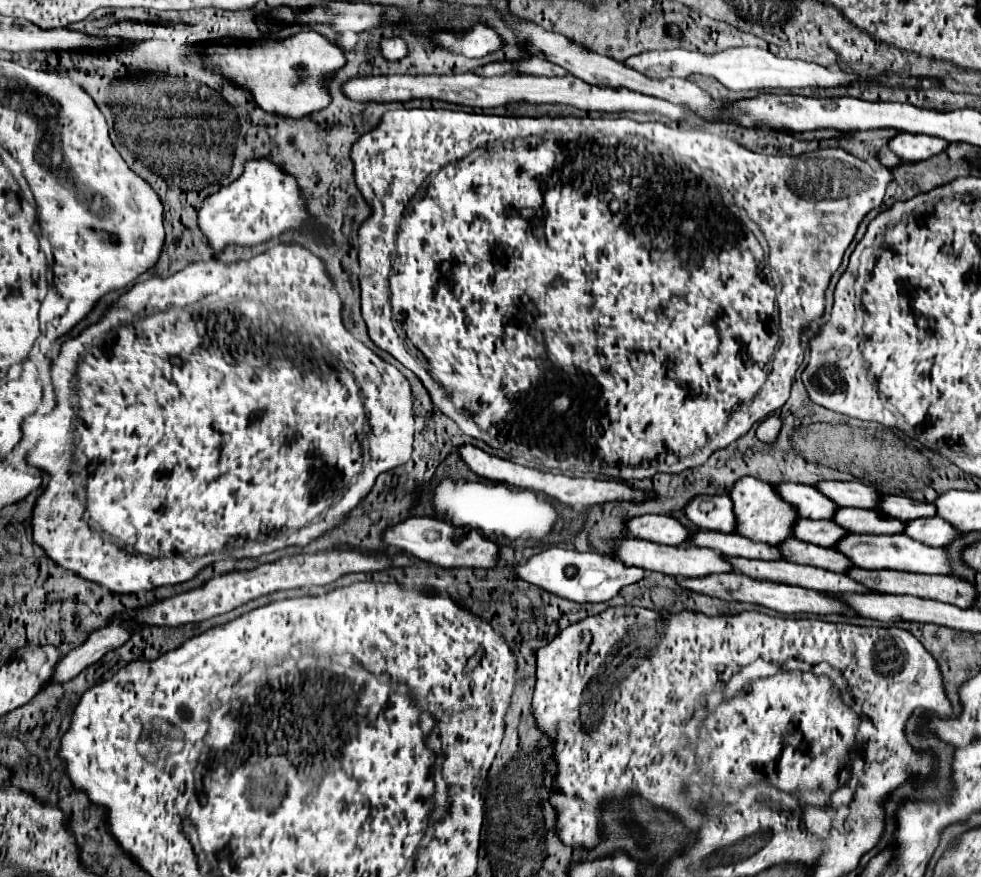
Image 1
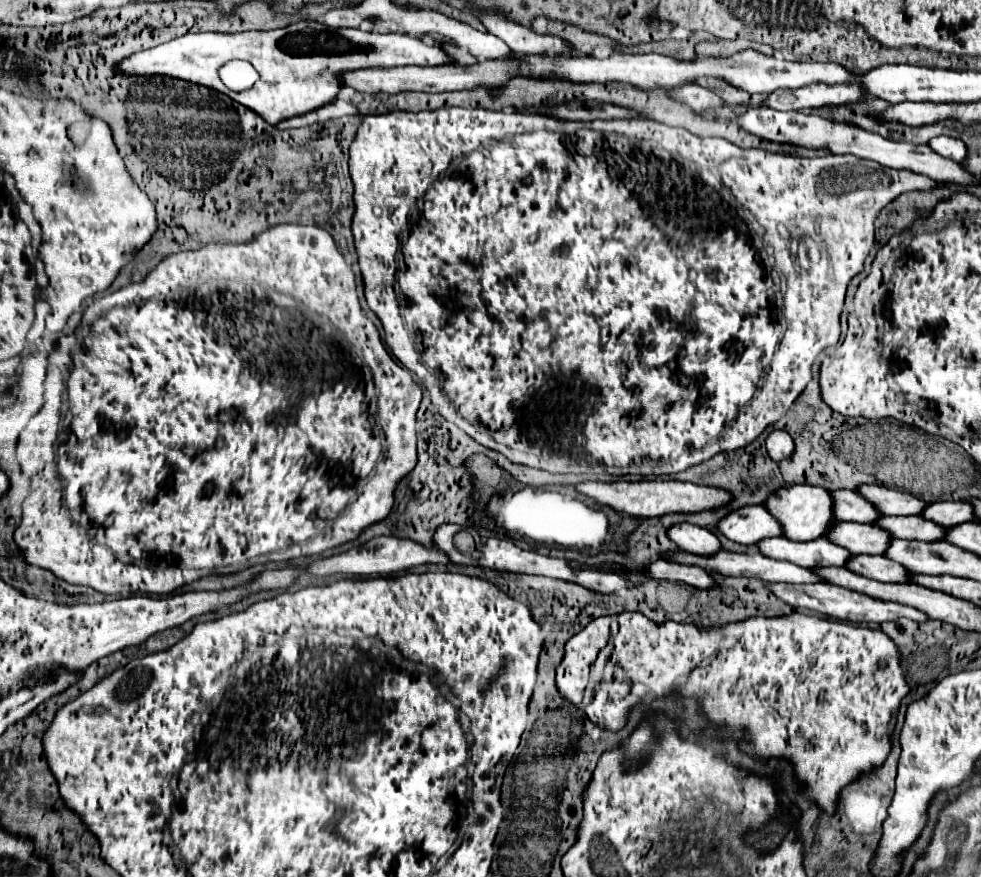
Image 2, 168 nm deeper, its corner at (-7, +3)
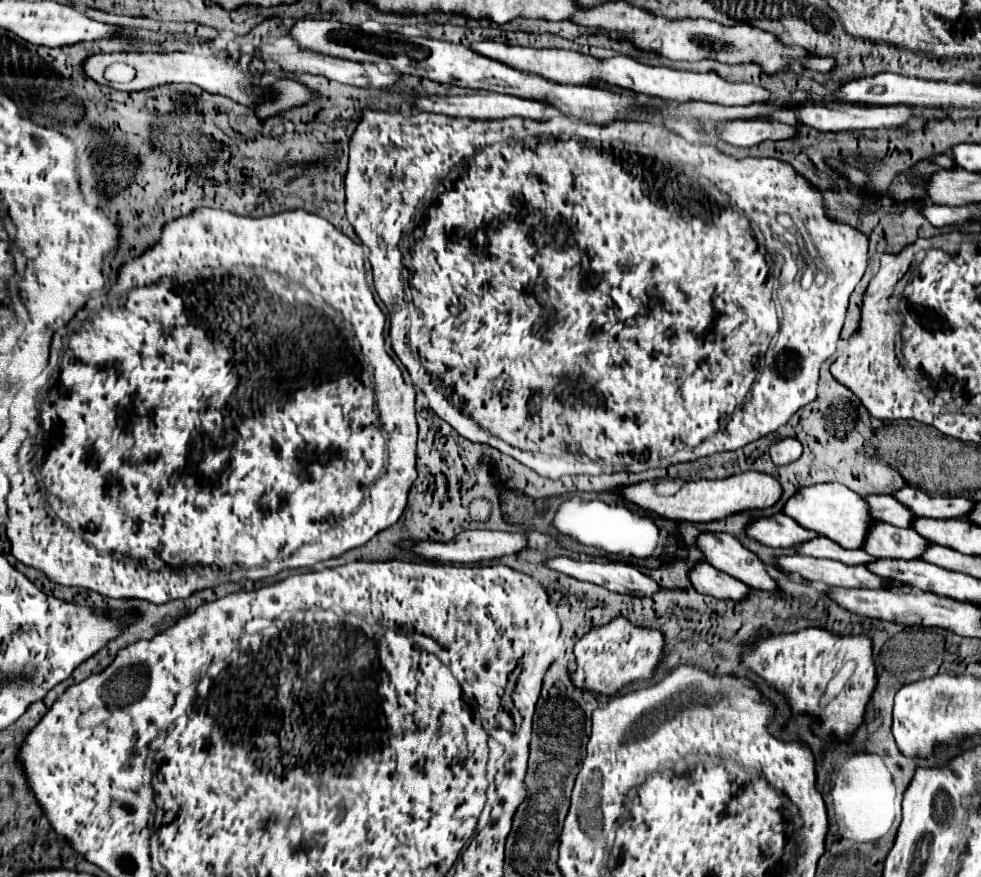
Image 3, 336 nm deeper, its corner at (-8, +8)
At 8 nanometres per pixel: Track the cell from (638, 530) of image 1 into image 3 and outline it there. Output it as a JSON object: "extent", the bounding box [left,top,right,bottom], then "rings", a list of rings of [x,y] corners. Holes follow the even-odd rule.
{"extent":[699,533,779,591],"rings":[[[703,533],[699,537],[699,549],[715,569],[743,581],[749,587],[765,591],[779,589],[777,581],[767,573],[765,563],[759,561],[759,557],[743,547],[735,537],[727,533]]]}

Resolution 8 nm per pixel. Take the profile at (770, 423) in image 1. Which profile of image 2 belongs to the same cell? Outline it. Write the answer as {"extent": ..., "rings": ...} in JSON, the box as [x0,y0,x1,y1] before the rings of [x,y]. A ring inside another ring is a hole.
{"extent":[766,430,794,460],"rings":[[[774,430],[766,438],[766,450],[772,460],[782,460],[792,454],[794,442],[786,430]]]}

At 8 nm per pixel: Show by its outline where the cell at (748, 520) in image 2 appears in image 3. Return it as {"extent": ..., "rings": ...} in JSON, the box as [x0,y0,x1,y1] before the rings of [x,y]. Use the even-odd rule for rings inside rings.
{"extent":[747,513,819,549],"rings":[[[777,513],[771,519],[761,517],[761,519],[753,521],[747,529],[747,535],[757,539],[763,545],[783,547],[783,549],[799,547],[801,543],[807,543],[807,541],[819,537],[815,531],[801,527],[797,521],[793,521],[785,513]]]}

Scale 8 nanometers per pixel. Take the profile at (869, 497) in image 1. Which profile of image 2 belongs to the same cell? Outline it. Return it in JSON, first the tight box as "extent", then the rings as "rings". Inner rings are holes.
{"extent":[856,484,926,516],"rings":[[[862,484],[856,488],[868,502],[876,506],[876,510],[884,516],[912,516],[920,514],[926,506],[924,500],[894,488],[886,488],[880,484]]]}

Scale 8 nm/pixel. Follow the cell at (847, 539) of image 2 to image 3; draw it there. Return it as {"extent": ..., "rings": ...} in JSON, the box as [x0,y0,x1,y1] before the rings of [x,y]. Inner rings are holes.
{"extent":[863,523,931,559],"rings":[[[887,523],[875,525],[863,549],[877,559],[921,559],[931,541],[921,537],[915,529],[895,529]]]}

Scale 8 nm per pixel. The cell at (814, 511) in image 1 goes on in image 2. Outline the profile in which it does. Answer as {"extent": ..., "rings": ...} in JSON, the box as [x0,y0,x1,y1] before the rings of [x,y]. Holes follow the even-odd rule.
{"extent":[830,490,880,524],"rings":[[[832,490],[830,498],[832,498],[832,508],[834,508],[836,520],[874,524],[876,518],[880,516],[878,510],[854,490]]]}

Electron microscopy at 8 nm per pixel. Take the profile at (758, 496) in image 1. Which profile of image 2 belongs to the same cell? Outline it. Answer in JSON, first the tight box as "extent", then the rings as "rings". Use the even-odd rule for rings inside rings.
{"extent":[762,484,834,542],"rings":[[[810,484],[780,488],[780,490],[772,492],[762,506],[780,522],[784,536],[792,542],[808,542],[808,540],[824,536],[826,526],[830,526],[830,522],[834,520],[832,500],[830,500],[828,490],[824,490],[820,486],[810,486]]]}

